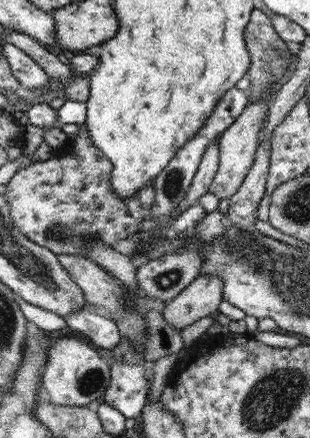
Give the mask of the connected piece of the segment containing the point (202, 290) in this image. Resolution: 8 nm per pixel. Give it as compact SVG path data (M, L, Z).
M198 275L178 296L168 301L163 320L177 332L218 311L224 298L225 282L216 275Z

